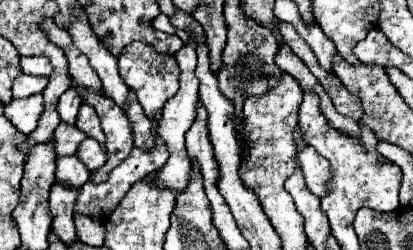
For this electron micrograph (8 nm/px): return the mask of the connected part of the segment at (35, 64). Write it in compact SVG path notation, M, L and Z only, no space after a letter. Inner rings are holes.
M21 56L21 70L33 76L51 76L51 62L45 56Z

